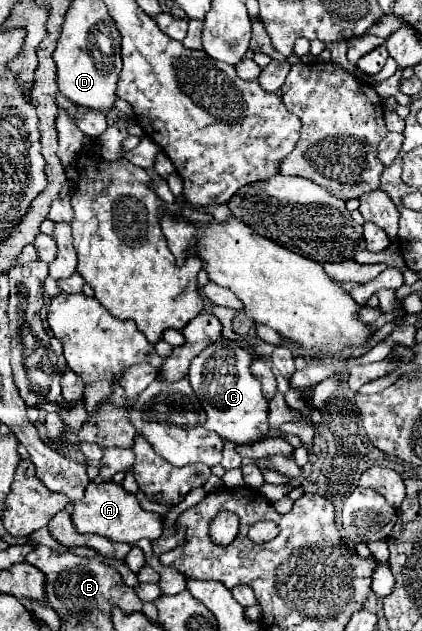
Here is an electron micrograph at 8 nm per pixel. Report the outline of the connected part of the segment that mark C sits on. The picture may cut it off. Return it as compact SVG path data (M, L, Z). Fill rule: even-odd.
M222 336L220 340L216 340L208 348L204 348L192 360L190 374L188 374L188 380L190 380L192 388L194 388L194 394L198 396L202 408L208 414L206 428L208 430L214 430L218 436L222 436L226 440L232 440L236 444L256 442L256 440L262 440L268 434L268 402L266 402L266 398L264 398L262 390L260 390L260 380L250 370L250 364L252 362L254 362L254 356L246 348L242 348L240 344L236 344L230 338L224 338Z

